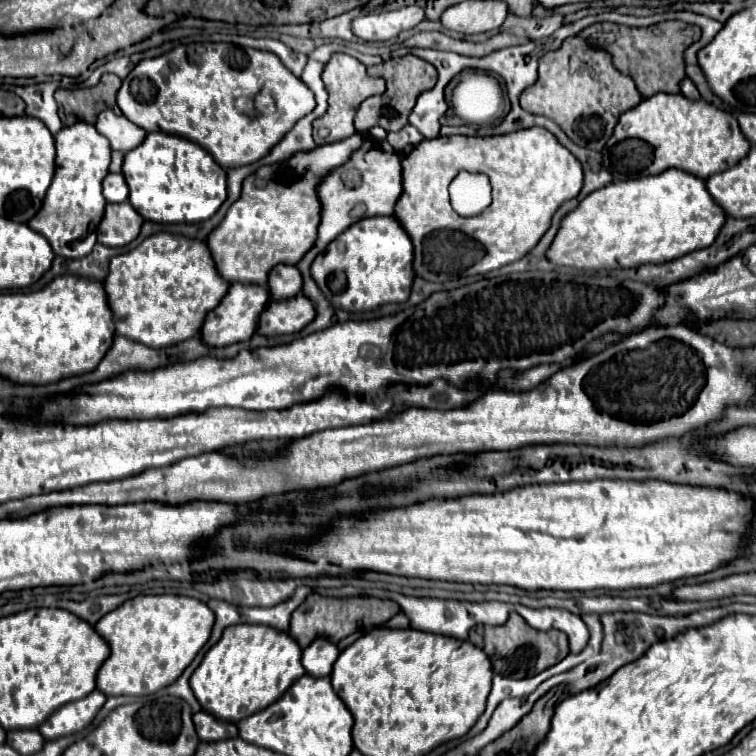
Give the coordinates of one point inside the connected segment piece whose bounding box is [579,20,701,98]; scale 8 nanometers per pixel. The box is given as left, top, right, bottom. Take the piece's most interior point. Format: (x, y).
(653, 57)

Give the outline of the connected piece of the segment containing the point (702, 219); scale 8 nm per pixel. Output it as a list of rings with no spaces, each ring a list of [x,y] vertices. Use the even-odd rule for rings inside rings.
[[[669,168],[657,176],[645,176],[639,180],[623,180],[611,182],[595,192],[591,192],[573,212],[569,212],[547,252],[551,262],[571,268],[585,268],[585,270],[613,270],[613,268],[635,268],[639,264],[661,264],[683,254],[689,254],[699,248],[709,248],[721,226],[725,224],[727,214],[723,208],[713,202],[711,194],[707,192],[705,180],[693,176],[679,168]]]

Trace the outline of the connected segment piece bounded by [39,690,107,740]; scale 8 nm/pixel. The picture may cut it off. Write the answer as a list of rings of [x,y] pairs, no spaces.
[[[93,690],[89,696],[61,706],[55,714],[51,714],[47,722],[43,722],[43,726],[39,726],[39,734],[45,740],[55,740],[85,730],[105,700],[107,696],[103,696],[99,690]]]

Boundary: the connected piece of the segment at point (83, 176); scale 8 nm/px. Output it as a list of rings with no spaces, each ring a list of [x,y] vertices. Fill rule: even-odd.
[[[87,122],[61,128],[55,134],[55,146],[55,176],[41,210],[29,220],[29,226],[47,238],[57,256],[85,258],[95,246],[95,230],[107,206],[101,194],[101,182],[109,172],[111,148],[107,138],[103,138],[95,126]]]

